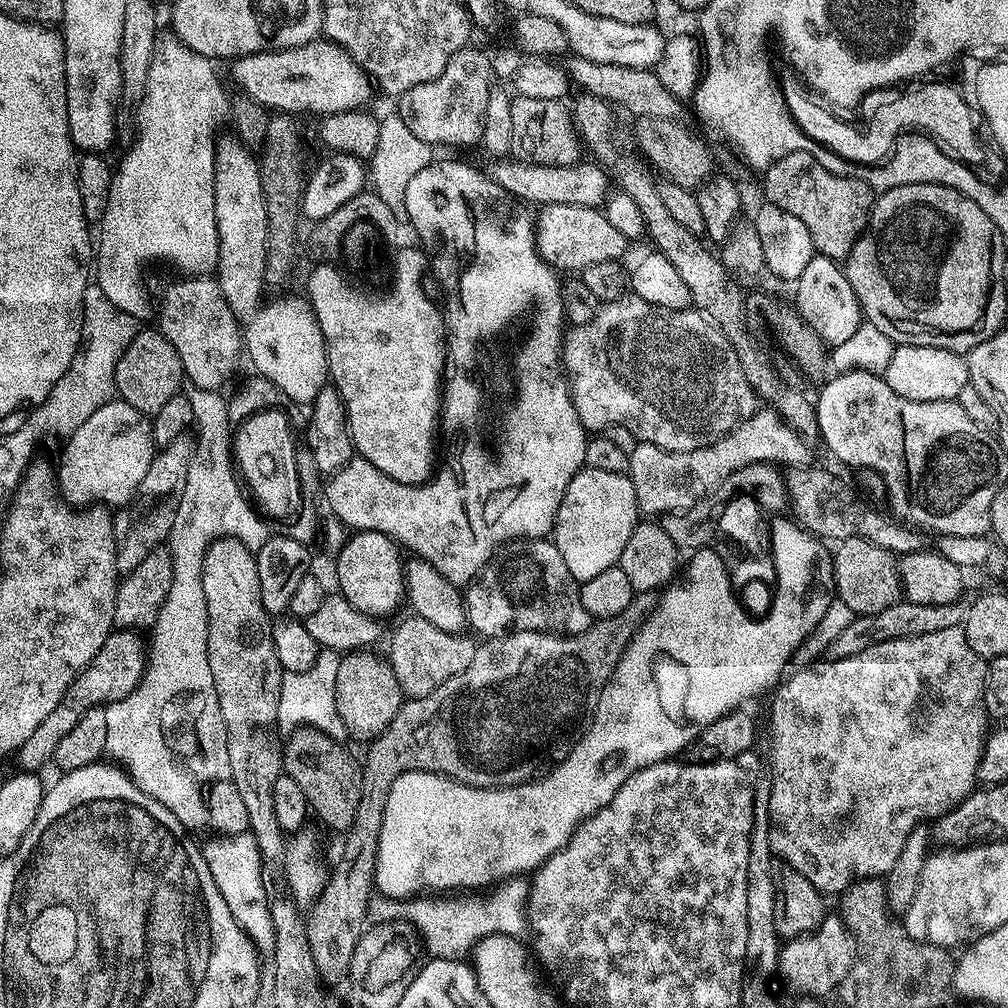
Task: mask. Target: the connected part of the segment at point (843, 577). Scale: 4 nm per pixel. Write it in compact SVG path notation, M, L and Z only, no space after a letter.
M846 538L835 545L832 573L836 583L835 595L844 600L856 616L874 617L886 610L886 606L894 606L901 599L897 557L862 538Z

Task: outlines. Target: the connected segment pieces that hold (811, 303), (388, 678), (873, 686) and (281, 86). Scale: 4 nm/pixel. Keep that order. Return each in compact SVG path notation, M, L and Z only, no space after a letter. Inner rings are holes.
M819 254L813 255L810 262L806 262L806 270L794 281L796 288L795 307L799 309L800 317L808 321L809 329L821 341L832 340L833 345L846 342L846 338L854 335L854 330L862 322L860 303L844 277L844 269L839 263Z
M357 650L341 655L338 662L338 682L336 683L336 705L338 714L344 723L345 733L356 740L371 742L381 736L394 722L394 714L398 714L400 705L406 697L398 686L398 678L394 678L392 665L383 655L375 656L372 650Z
M960 626L947 628L946 630L934 630L934 634L918 634L910 638L873 642L866 650L862 650L850 658L842 658L841 660L829 659L827 663L828 664L822 665L821 668L816 668L818 666L808 666L803 670L796 670L800 672L794 673L792 677L789 675L787 679L771 693L771 696L773 695L772 773L770 773L772 789L770 790L770 806L768 807L768 837L770 838L773 857L779 858L783 863L788 864L794 870L798 870L798 874L802 874L822 894L829 894L828 892L839 894L843 892L844 889L849 888L856 880L883 877L890 870L890 866L894 866L894 861L898 858L898 854L902 854L902 846L906 842L909 832L914 831L915 828L921 827L925 822L935 820L937 816L942 815L944 812L949 812L951 808L956 808L977 787L978 773L980 771L980 755L984 753L984 741L990 732L988 711L984 705L984 683L986 682L986 670L988 669L988 665L984 657L974 654L974 650L970 650L970 642L966 642L966 634L964 633L963 627Z
M317 38L281 52L241 56L232 66L232 76L240 83L239 89L266 109L280 114L320 112L332 116L335 112L355 112L363 109L374 93L373 81L364 68L344 48L327 38Z

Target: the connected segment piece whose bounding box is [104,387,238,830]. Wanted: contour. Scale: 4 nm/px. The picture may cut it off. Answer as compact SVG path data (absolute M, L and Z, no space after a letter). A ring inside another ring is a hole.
M189 387L186 395L195 431L200 433L194 436L196 449L190 462L190 474L186 474L186 490L182 490L180 495L174 526L166 541L172 558L172 580L168 583L156 620L150 627L152 641L149 639L146 644L144 676L130 694L121 700L111 701L104 708L104 750L128 773L147 799L162 802L162 806L166 806L166 810L170 810L170 814L174 814L184 828L195 830L206 824L206 786L229 775L228 744L220 744L226 736L220 736L220 732L208 732L208 740L204 740L204 744L200 744L200 736L196 736L196 744L188 748L188 732L192 732L192 724L200 724L200 732L204 732L208 724L212 724L212 728L220 728L223 720L219 698L214 690L214 674L210 674L208 661L208 615L206 594L202 590L202 566L208 547L223 536L232 536L232 484L238 479L238 472L234 467L234 425L228 420L228 400L220 397L219 391L211 392L205 388Z

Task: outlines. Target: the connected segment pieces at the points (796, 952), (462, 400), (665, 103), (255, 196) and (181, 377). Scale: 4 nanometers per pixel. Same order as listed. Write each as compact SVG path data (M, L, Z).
M825 915L824 921L812 932L807 932L805 936L791 937L780 949L780 966L778 969L779 979L785 980L801 997L804 998L824 998L827 992L835 993L844 977L852 970L852 961L856 955L856 946L852 943L852 935L848 932L848 927L842 923L839 915Z
M437 159L435 162L431 162L424 169L418 171L418 174L411 178L409 185L406 186L406 196L405 196L405 206L406 214L408 215L407 223L416 231L416 236L421 240L419 243L422 245L423 251L427 253L430 257L430 272L436 275L436 280L438 283L444 287L444 304L442 300L442 308L446 313L446 365L444 368L444 376L446 379L442 384L442 428L448 432L468 432L468 440L460 441L456 440L452 444L453 452L452 457L445 462L444 465L439 465L438 471L429 479L427 482L422 484L403 484L398 482L394 478L390 478L386 474L382 474L382 470L378 470L378 466L374 466L370 462L361 460L359 458L353 458L346 466L342 466L338 471L331 473L327 477L326 483L322 488L322 496L328 499L328 509L327 511L338 517L340 521L343 522L349 529L359 530L362 532L381 532L390 537L390 539L396 541L397 545L401 549L407 550L409 548L412 554L415 554L419 559L430 562L430 566L434 566L434 570L438 570L438 574L442 574L447 578L451 584L457 586L467 586L476 579L484 570L484 565L488 563L489 560L493 559L494 553L501 546L514 541L514 540L539 540L541 538L547 537L549 533L555 529L556 526L556 515L558 514L558 506L562 506L562 498L566 494L566 486L570 486L570 482L575 478L575 476L580 473L580 469L585 467L584 459L586 458L586 446L590 439L589 433L586 431L583 422L578 418L578 414L574 410L572 405L572 393L568 391L568 381L566 379L565 373L562 371L562 354L560 351L560 341L562 338L562 329L566 324L566 309L564 307L564 298L562 295L561 285L557 284L556 276L557 273L542 259L540 259L536 248L535 248L535 233L534 233L534 220L530 215L527 216L523 212L525 209L521 207L515 199L509 197L508 192L500 184L496 183L495 179L491 175L488 176L484 172L479 172L476 168L471 168L468 164L463 164L460 160L440 160Z
M575 54L569 55L567 60L568 77L576 88L580 87L581 93L596 96L617 109L619 109L618 107L625 108L632 118L653 116L659 120L675 121L677 119L676 111L682 108L681 101L677 100L674 94L670 94L670 90L666 90L666 86L662 86L662 82L656 77L653 69L590 62Z
M236 134L221 135L216 141L216 165L214 166L214 210L220 239L220 263L216 265L215 275L230 310L237 321L248 322L261 307L260 295L266 289L264 267L268 253L268 223L266 222L266 202L262 194L260 165L253 149Z
M140 330L119 358L116 368L116 392L119 399L145 414L155 414L158 410L162 410L162 406L166 406L166 402L170 402L170 398L174 398L181 391L180 383L183 385L185 380L184 367L178 358L178 350L174 350L174 346L170 346L170 342L158 330L152 332Z

